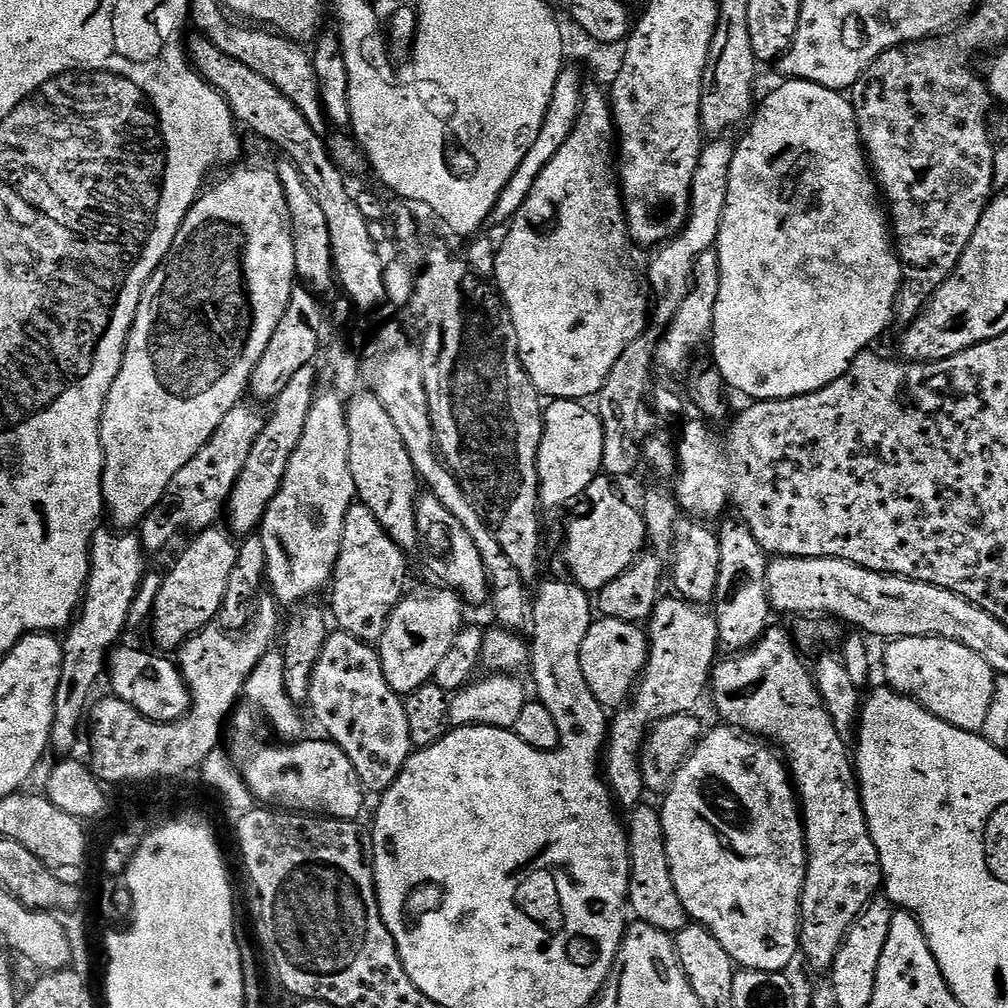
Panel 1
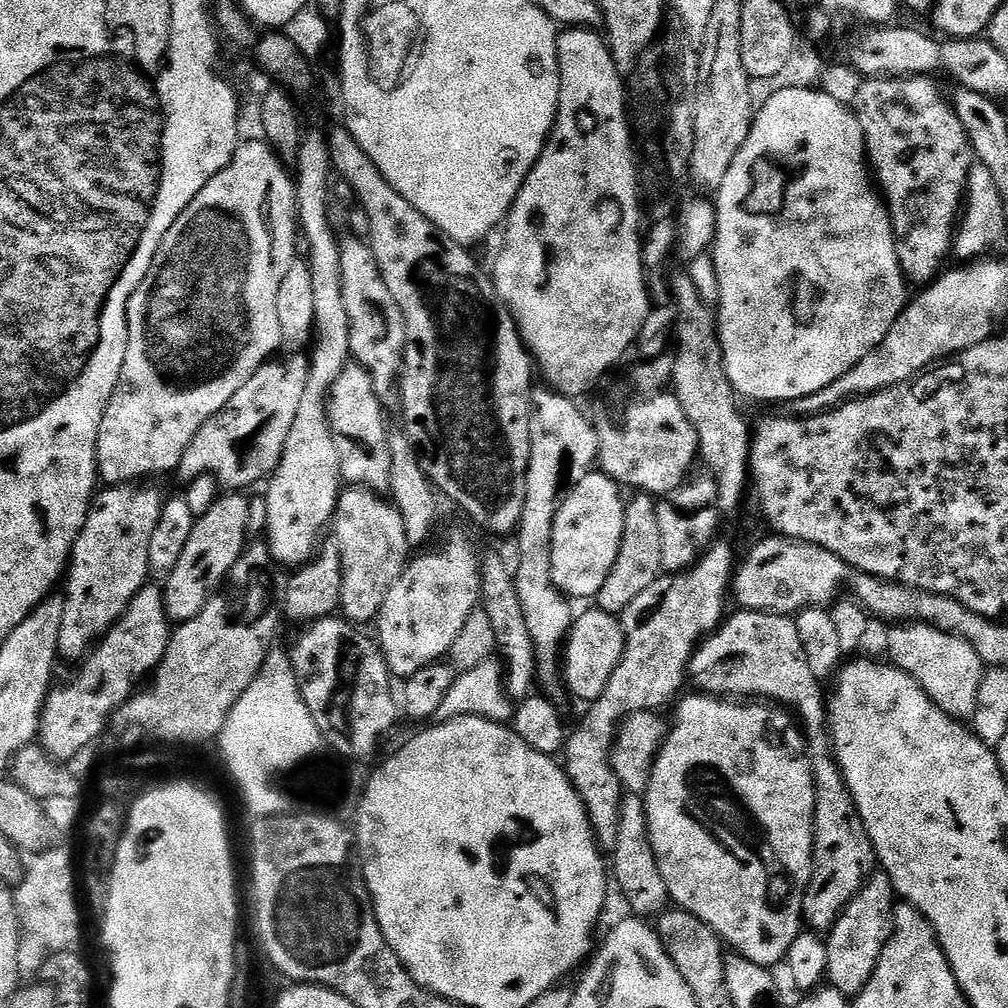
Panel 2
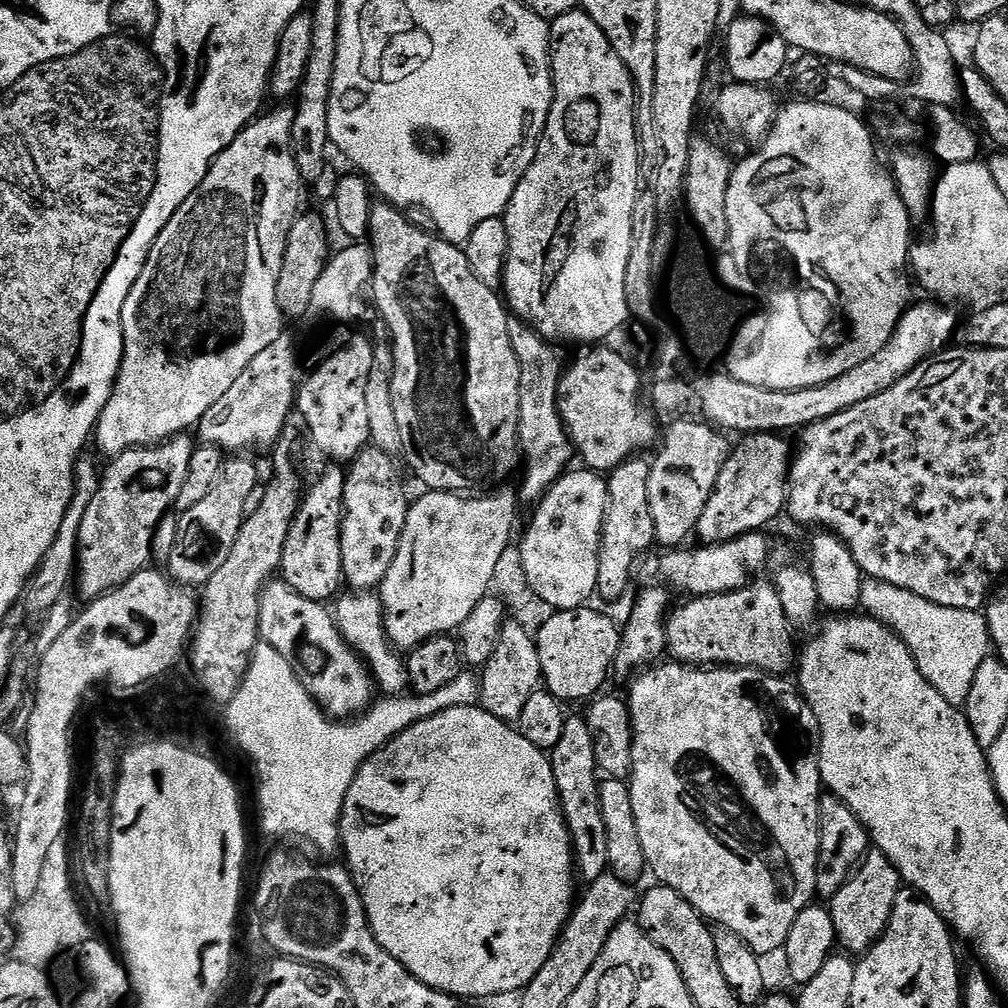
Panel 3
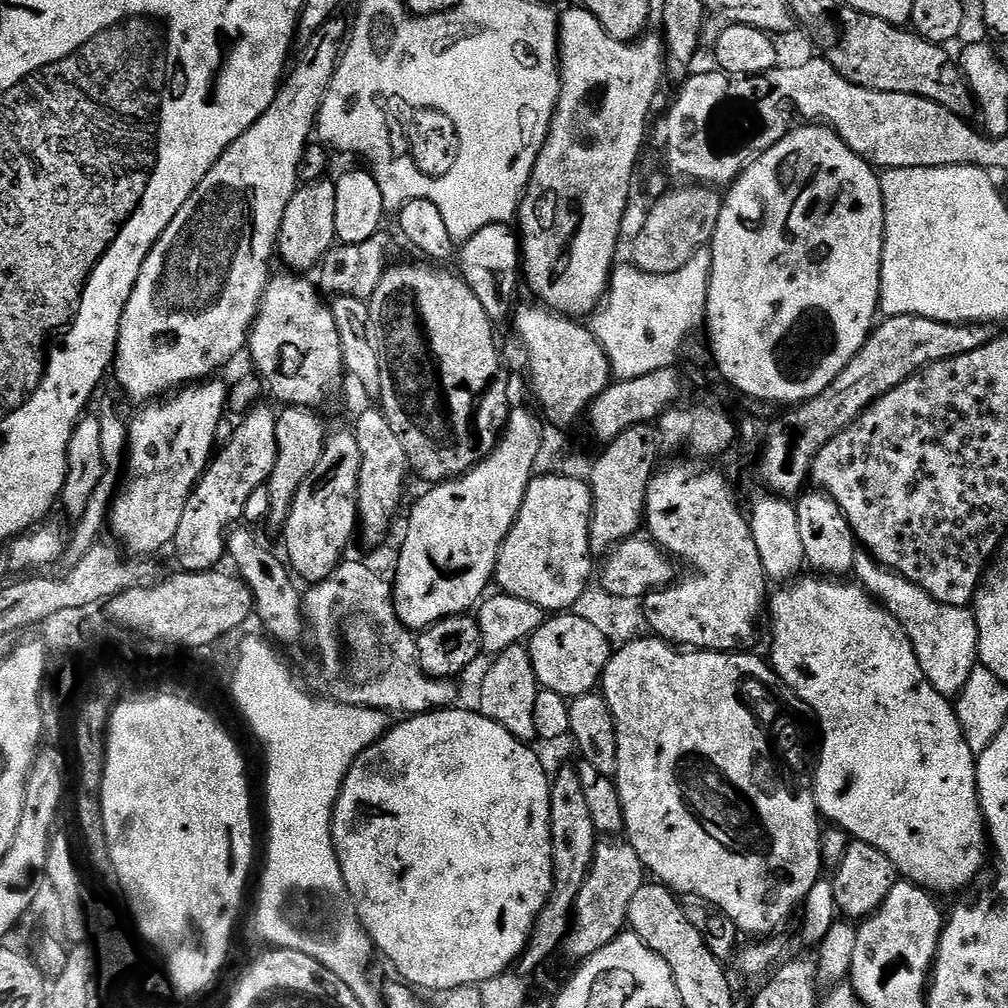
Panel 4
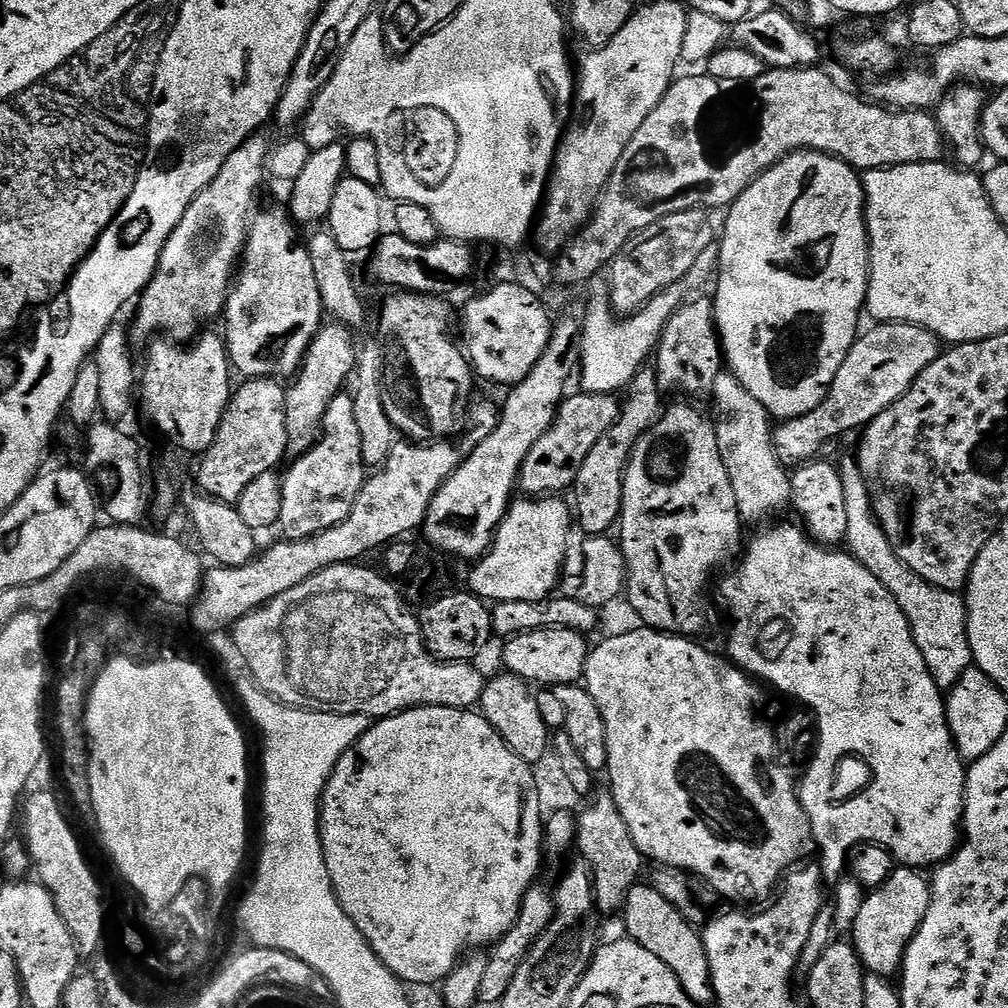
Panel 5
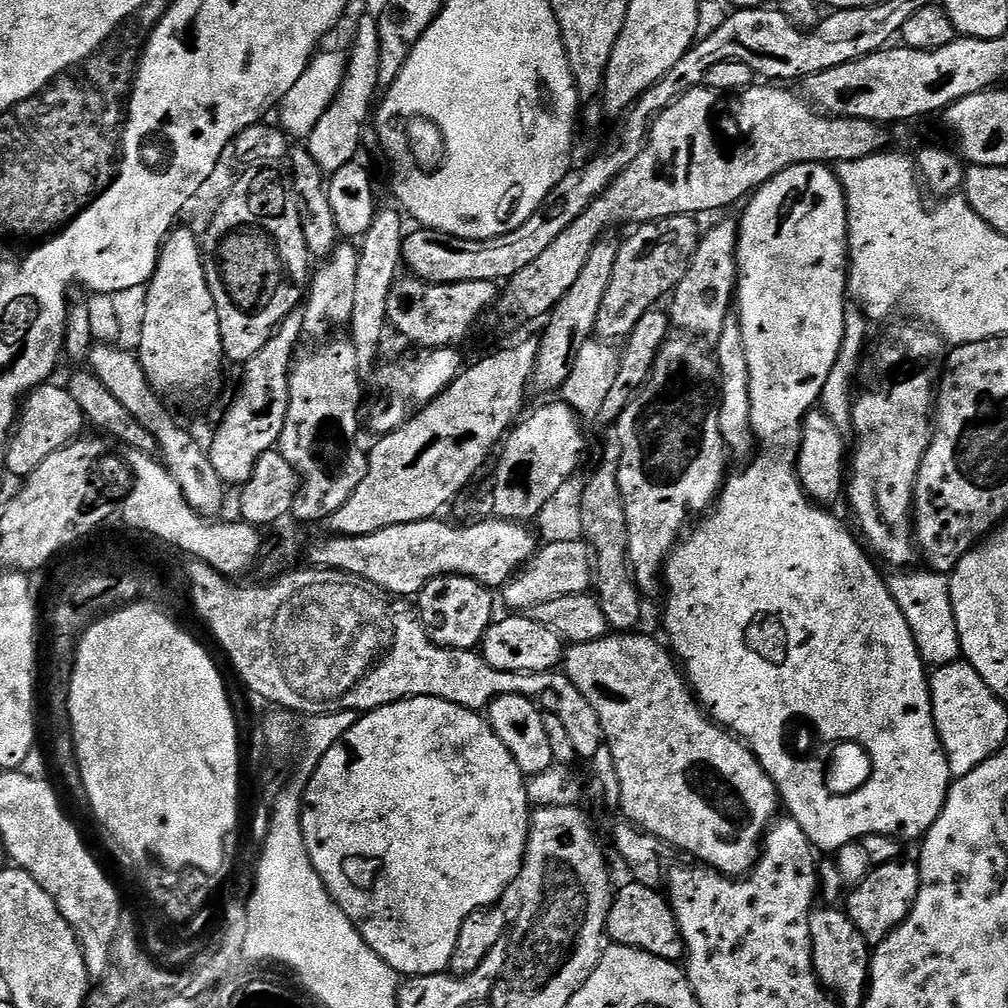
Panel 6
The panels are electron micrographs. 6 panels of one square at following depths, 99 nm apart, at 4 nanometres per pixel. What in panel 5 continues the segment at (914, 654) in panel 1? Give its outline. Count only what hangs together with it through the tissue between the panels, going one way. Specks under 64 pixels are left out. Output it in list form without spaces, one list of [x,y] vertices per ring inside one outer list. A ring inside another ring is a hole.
[[[855,455],[844,456],[838,460],[842,490],[846,493],[846,548],[854,559],[862,562],[886,590],[898,602],[902,614],[910,622],[910,630],[914,634],[914,642],[918,642],[918,650],[922,650],[922,658],[926,658],[926,666],[934,678],[934,682],[942,690],[951,690],[962,678],[967,668],[973,667],[970,638],[968,637],[968,608],[964,604],[964,596],[958,592],[947,592],[914,574],[898,554],[894,554],[894,546],[890,546],[890,538],[882,530],[876,520],[876,512],[872,509],[872,493],[868,490],[868,482],[860,473],[860,462]]]

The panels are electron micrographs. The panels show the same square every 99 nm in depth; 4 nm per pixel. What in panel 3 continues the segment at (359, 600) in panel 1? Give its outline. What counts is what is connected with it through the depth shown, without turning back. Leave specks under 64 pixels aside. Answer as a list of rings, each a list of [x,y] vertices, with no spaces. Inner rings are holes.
[[[369,446],[351,461],[350,471],[345,475],[342,566],[349,589],[379,589],[390,566],[394,566],[410,507],[410,495],[404,489],[404,476],[396,460],[393,453]]]

